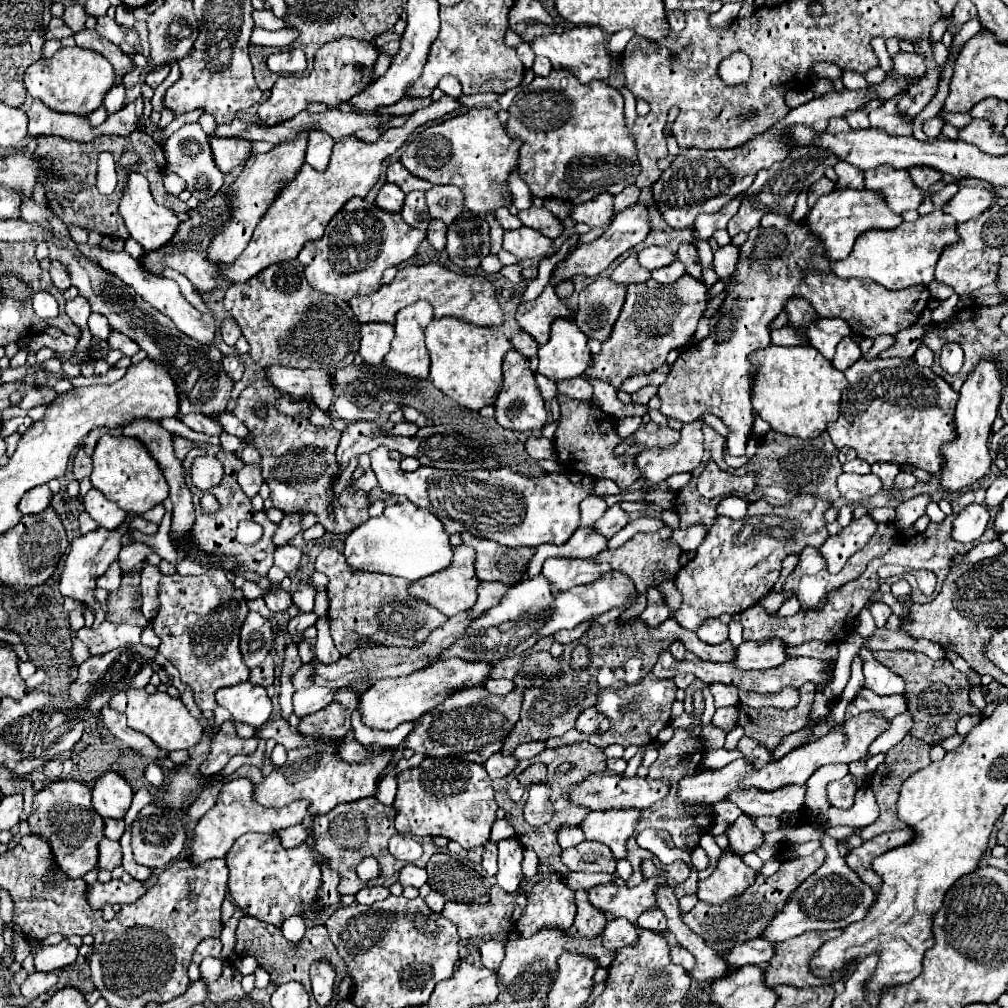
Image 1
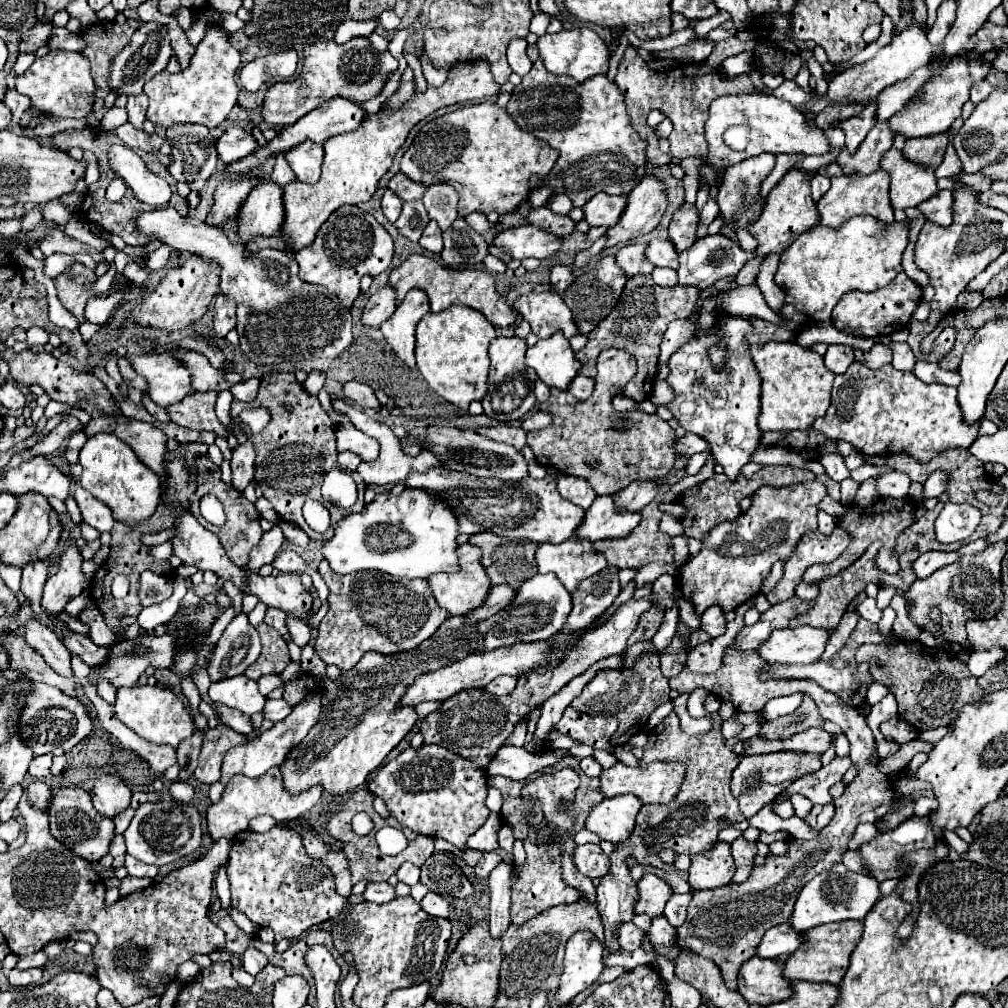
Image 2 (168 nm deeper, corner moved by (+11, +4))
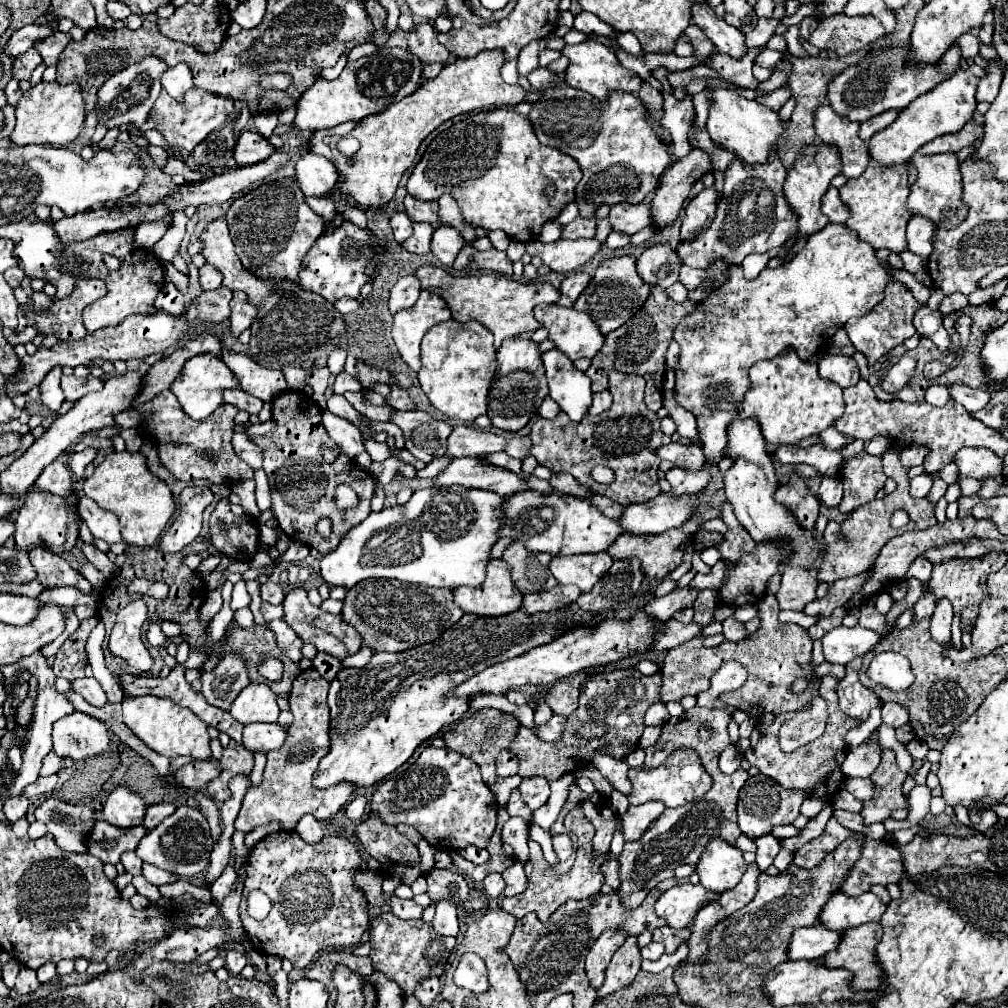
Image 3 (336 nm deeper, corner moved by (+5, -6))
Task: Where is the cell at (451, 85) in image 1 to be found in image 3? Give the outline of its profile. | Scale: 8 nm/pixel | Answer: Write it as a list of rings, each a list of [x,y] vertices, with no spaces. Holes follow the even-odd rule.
[[[423,21],[421,25],[417,25],[409,33],[409,51],[413,55],[417,55],[423,65],[439,63],[439,65],[447,67],[451,63],[449,51],[437,41],[435,29],[433,29],[433,25],[429,21]]]

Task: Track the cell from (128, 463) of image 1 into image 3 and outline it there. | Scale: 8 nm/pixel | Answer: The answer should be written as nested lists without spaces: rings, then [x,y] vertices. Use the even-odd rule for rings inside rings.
[[[125,449],[107,453],[103,461],[95,467],[93,475],[85,479],[83,491],[101,509],[115,513],[121,521],[123,541],[139,547],[155,545],[167,521],[175,513],[175,501],[171,489],[147,469],[147,459],[141,451],[131,453]]]

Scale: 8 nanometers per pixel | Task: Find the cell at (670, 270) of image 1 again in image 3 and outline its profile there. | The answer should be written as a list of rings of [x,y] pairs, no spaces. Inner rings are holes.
[[[679,281],[673,283],[671,287],[667,287],[665,291],[667,291],[667,295],[669,295],[673,301],[677,301],[677,303],[681,303],[681,301],[687,299],[687,289],[685,289],[685,285],[681,285]]]

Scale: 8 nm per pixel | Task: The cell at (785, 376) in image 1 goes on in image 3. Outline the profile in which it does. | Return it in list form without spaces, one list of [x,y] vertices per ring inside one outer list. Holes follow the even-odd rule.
[[[793,349],[775,359],[757,361],[749,369],[751,387],[745,393],[741,417],[755,417],[761,433],[771,445],[795,445],[801,439],[821,433],[843,413],[843,391],[835,383],[821,379],[817,365],[801,361]]]

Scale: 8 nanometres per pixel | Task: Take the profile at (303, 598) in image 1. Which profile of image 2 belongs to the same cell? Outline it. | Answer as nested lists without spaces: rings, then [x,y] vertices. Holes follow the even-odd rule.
[[[289,615],[287,617],[287,627],[289,627],[291,635],[293,635],[293,643],[297,643],[299,647],[303,647],[303,645],[307,645],[311,641],[311,627],[305,621]]]

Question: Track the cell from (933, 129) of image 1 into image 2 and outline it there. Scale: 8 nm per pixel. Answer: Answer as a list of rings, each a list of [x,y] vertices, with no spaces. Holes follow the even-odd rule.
[[[957,55],[951,59],[951,63],[945,65],[945,69],[935,75],[933,79],[929,79],[921,91],[901,109],[897,111],[891,119],[889,119],[889,127],[895,135],[903,135],[903,137],[925,137],[925,135],[937,135],[943,133],[951,127],[951,123],[961,117],[961,109],[965,105],[965,101],[969,99],[969,89],[971,85],[975,85],[977,81],[983,81],[987,77],[989,71],[987,61],[983,61],[981,57],[977,59],[965,59],[963,55]]]

